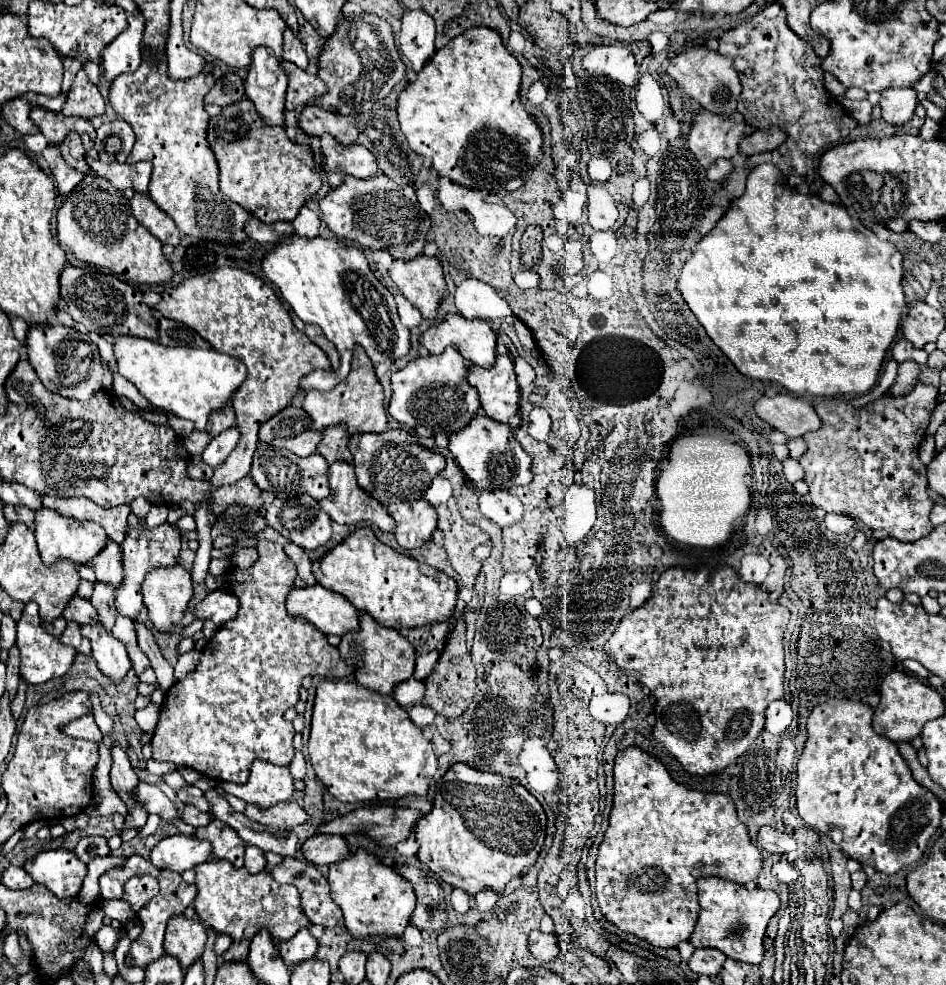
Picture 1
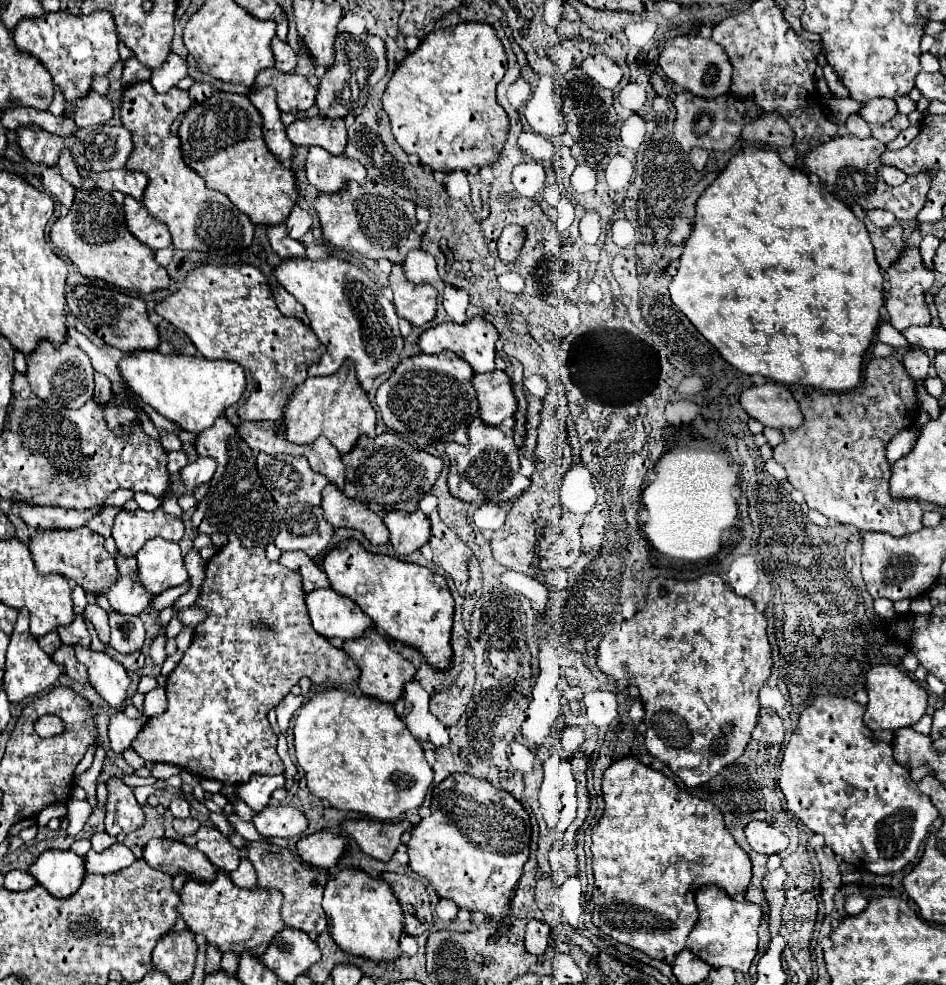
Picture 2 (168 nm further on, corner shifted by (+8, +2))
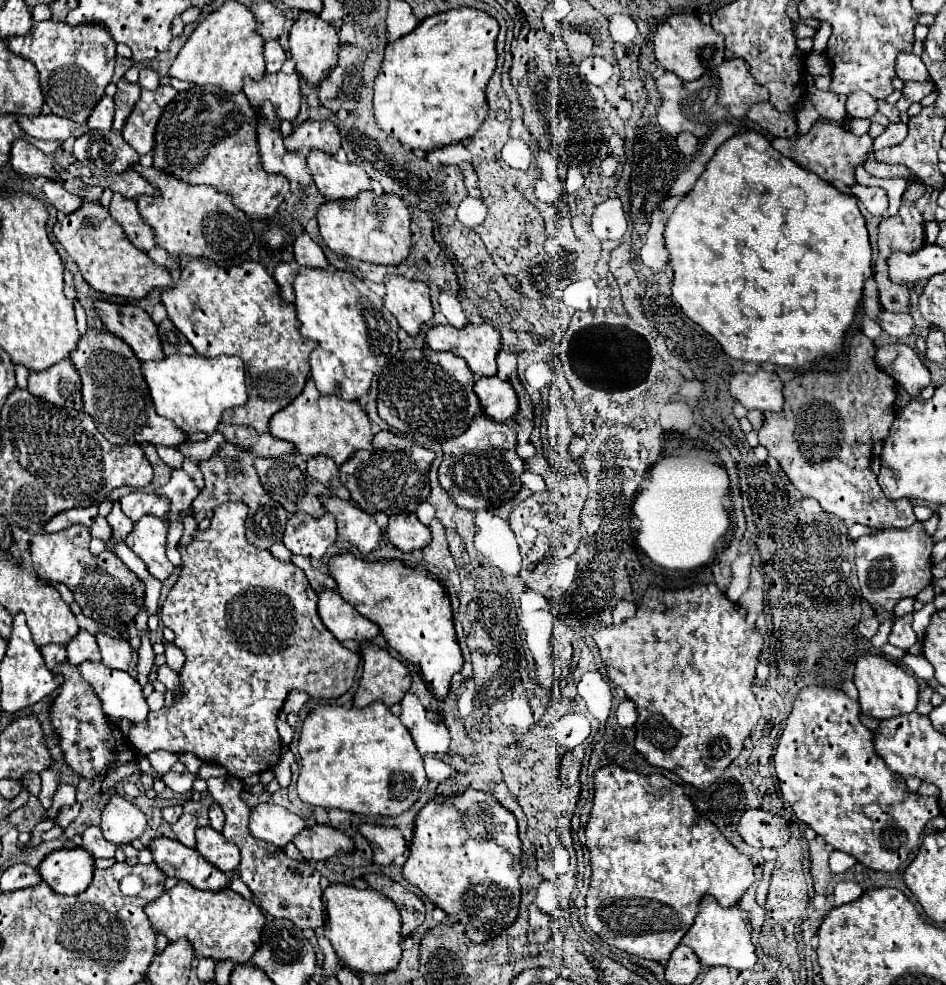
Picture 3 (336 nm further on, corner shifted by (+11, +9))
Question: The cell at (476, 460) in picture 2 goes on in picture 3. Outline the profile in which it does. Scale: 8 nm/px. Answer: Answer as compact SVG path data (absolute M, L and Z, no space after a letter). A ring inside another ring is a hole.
M476 413L472 425L454 439L442 445L444 461L438 469L438 479L444 491L464 509L494 509L508 503L522 487L520 475L524 461L516 453L516 431L508 423L494 421L484 413Z

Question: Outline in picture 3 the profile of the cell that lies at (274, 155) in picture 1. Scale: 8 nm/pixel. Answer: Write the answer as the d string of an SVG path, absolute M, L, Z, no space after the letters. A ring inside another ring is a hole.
M218 85L182 91L158 121L154 165L190 185L206 183L230 193L234 205L252 219L270 219L288 193L288 179L262 169L256 121L258 111L242 91L228 93Z

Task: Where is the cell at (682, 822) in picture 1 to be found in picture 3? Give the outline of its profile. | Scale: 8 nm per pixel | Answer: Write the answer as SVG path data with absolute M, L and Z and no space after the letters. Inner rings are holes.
M606 765L594 773L594 781L594 807L586 823L586 843L592 863L586 921L606 943L664 965L692 927L702 895L714 895L722 907L738 905L742 893L754 883L754 863L714 823L700 815L694 803L682 793L682 787L668 777L640 775L620 765Z

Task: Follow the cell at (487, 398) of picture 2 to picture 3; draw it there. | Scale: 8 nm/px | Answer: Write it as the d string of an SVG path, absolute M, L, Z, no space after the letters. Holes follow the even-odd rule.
M496 375L478 379L474 393L480 399L482 413L494 421L508 421L518 411L518 395L512 389L510 381L502 381Z

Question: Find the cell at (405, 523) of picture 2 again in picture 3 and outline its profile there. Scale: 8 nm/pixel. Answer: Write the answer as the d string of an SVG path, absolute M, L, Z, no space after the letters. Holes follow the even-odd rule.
M416 513L390 517L386 533L390 543L402 551L424 549L430 543L430 529L420 523Z

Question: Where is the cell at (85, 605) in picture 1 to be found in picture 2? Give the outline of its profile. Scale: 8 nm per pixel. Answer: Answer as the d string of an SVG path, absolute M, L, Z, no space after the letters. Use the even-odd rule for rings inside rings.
M77 616L69 626L59 628L59 636L61 636L61 642L69 644L69 646L85 646L85 648L89 648L89 644L91 644L89 632L87 632L85 622L83 622L83 616Z

